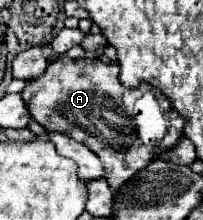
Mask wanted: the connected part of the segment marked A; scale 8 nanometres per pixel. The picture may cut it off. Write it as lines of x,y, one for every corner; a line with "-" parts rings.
59,56
55,62
51,62
49,66
47,66
47,70
45,70
45,74
43,76
39,76
39,78
35,78
35,80
31,80
31,84
21,92
21,96
23,96
23,100
29,104
29,110
31,110
31,116
33,116
33,120
37,120
39,124
43,124
45,128
47,128
47,132
51,132
51,130
57,130
57,132
67,132
73,140
77,140
77,142
81,142
81,144
85,144
91,152
95,152
97,156
99,156
99,160
103,162
103,166
105,166
105,172
107,172
107,176
105,176
105,180
107,180
107,184
111,186
111,190
119,190
119,184
125,184
131,176
135,176
135,172
139,172
139,170
143,170
153,158
157,158
157,156
161,156
163,152
167,152
167,150
171,150
173,146
175,146
175,142
179,142
181,138
183,138
183,128
185,128
185,120
183,120
183,116
179,116
173,108
171,108
171,102
157,90
157,88
151,88
151,84
139,84
137,88
125,88
121,82
119,82
119,64
103,64
103,62
99,62
97,58
95,60
87,60
87,58
81,58
81,60
71,60
69,56

